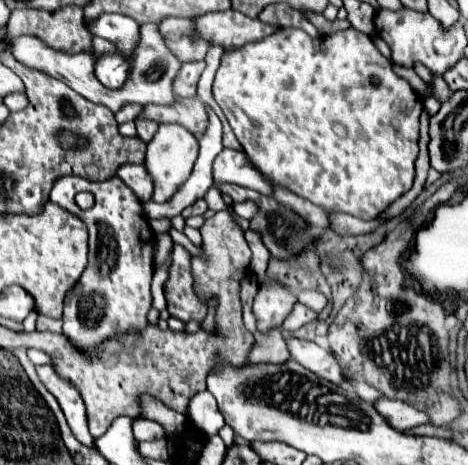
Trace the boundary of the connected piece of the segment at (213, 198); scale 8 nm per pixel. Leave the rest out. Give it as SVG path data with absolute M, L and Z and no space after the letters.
M210 188L204 200L208 202L208 208L210 208L210 210L216 210L216 212L218 212L218 210L228 210L228 212L232 212L232 208L222 200L222 196L220 196L220 192L218 192L216 188Z

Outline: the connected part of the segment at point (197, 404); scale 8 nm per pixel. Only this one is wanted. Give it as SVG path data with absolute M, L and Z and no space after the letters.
M208 390L198 392L190 400L190 418L194 426L204 434L204 436L214 436L218 430L224 426L224 416L220 414L214 396Z

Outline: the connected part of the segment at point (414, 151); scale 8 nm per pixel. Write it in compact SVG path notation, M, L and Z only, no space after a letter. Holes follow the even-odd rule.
M282 28L276 34L272 34L270 38L264 38L260 42L252 42L252 44L246 44L242 48L236 48L236 50L224 50L222 60L220 60L220 68L218 68L214 84L212 84L212 92L214 92L214 100L222 108L228 124L232 126L238 142L242 144L244 152L254 162L254 166L262 174L270 176L272 182L276 182L276 184L292 190L294 194L326 208L328 212L346 212L346 214L352 214L352 216L362 218L362 220L372 220L372 218L380 216L396 198L400 198L404 192L408 192L412 188L414 162L416 162L416 156L418 156L422 100L404 78L400 78L392 72L392 64L376 50L370 36L366 36L366 34L362 34L354 28L336 32L328 38L326 36L310 38L302 30ZM372 76L380 78L378 86L372 86L372 82L370 82Z

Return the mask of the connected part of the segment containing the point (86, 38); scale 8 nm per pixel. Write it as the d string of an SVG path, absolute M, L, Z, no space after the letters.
M66 6L58 12L44 12L44 10L14 10L8 20L8 36L30 34L44 40L48 46L64 52L90 52L92 50L92 34L84 26L82 8Z

